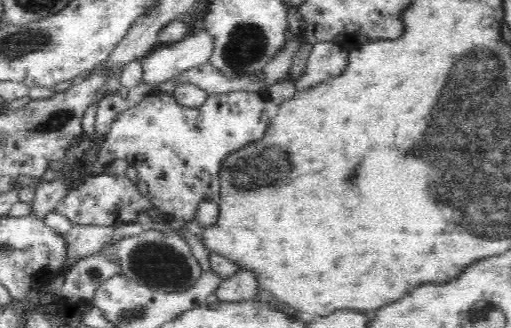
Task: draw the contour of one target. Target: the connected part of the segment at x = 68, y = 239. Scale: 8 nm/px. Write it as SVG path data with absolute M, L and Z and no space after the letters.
M73 225L65 235L65 259L59 269L63 276L70 273L71 267L87 256L101 252L113 237L112 227L95 227L94 225Z

